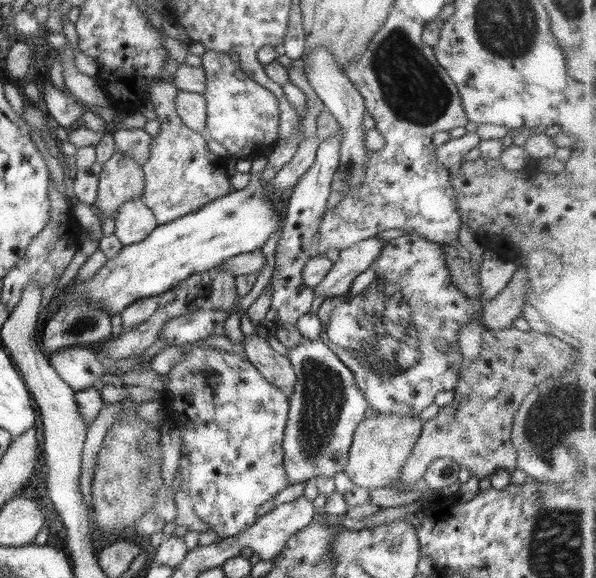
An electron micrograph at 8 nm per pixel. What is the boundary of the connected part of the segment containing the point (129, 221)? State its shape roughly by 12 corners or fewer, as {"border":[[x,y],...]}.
{"border":[[142,196],[116,212],[123,246],[145,239],[157,220]]}

